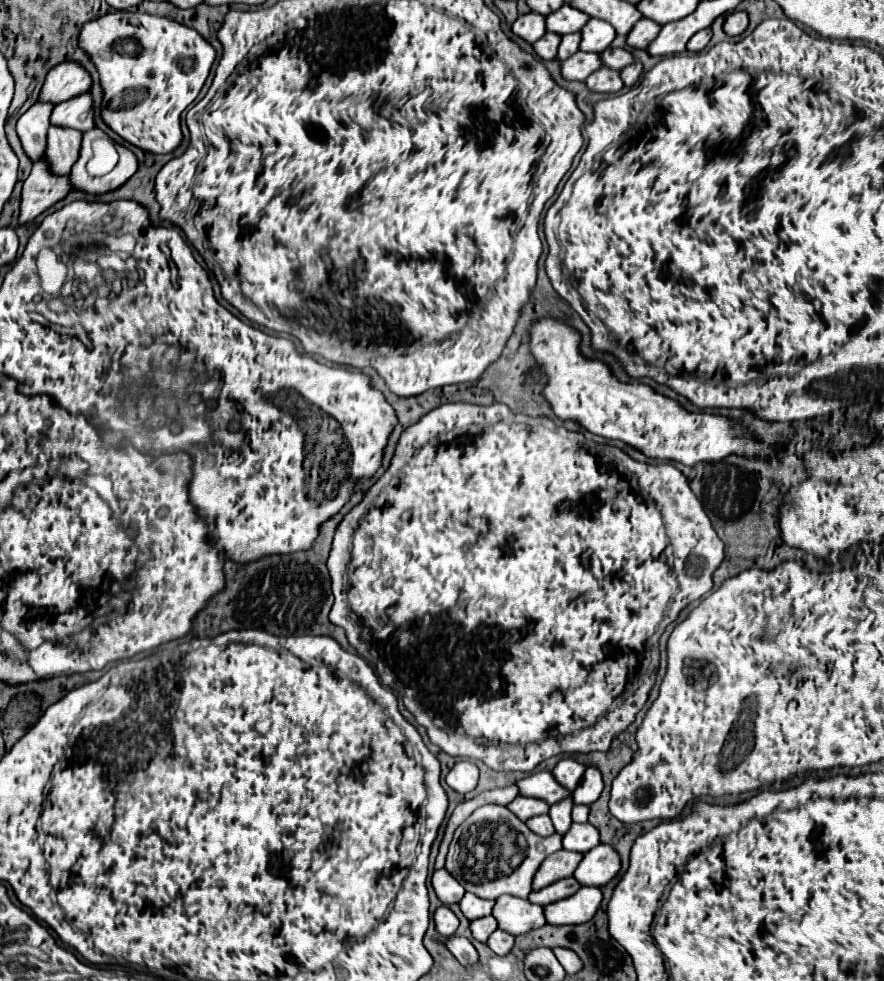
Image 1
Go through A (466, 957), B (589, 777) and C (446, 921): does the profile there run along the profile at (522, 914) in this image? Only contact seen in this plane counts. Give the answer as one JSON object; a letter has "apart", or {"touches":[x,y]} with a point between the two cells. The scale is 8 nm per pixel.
{"A":"apart","B":"apart","C":"apart"}

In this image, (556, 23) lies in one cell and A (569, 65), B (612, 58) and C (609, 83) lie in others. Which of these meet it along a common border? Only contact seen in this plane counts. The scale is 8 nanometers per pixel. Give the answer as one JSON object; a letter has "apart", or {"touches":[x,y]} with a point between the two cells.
{"A":"apart","B":"apart","C":"apart"}

